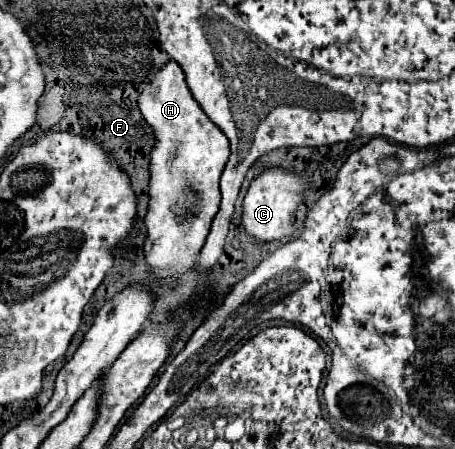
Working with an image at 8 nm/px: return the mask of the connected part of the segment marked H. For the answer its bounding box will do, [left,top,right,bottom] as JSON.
[139,60,229,284]

